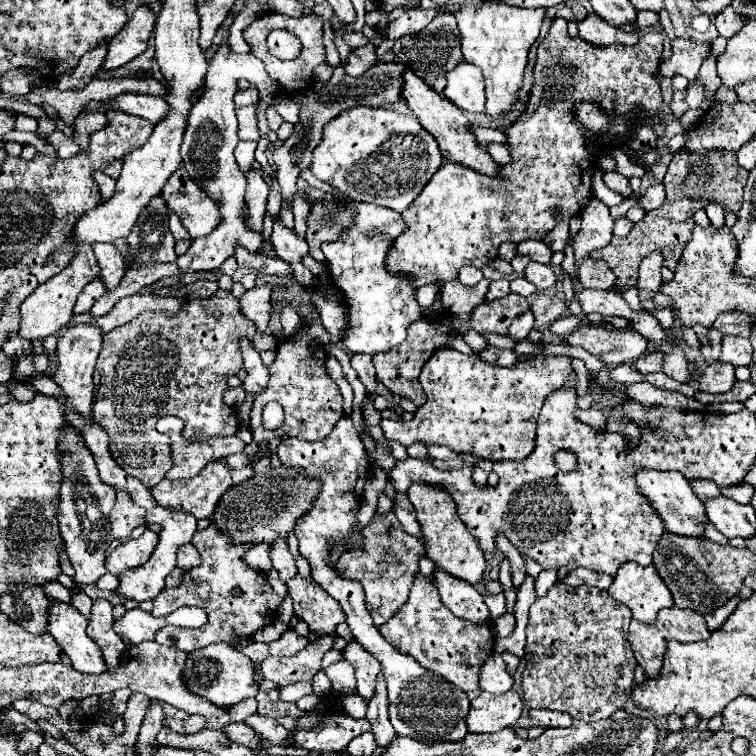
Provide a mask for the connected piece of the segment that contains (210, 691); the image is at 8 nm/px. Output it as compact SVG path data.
M223 642L191 652L183 668L183 682L187 682L187 688L191 688L191 692L195 692L201 698L207 698L211 704L219 708L229 708L245 698L257 696L259 692L259 686L253 680L251 660L235 646L229 646Z

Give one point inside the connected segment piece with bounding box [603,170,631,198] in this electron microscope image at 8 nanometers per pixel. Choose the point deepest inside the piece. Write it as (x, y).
(614, 180)

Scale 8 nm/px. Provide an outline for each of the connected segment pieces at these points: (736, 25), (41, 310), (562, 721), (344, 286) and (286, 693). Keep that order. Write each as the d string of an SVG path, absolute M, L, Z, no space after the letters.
M725 6L725 8L717 14L717 18L715 18L717 32L719 32L719 36L723 36L723 38L735 36L735 32L739 32L739 30L743 28L743 24L747 24L747 22L749 22L749 18L737 14L731 6Z
M83 244L83 248L77 248L77 256L73 258L73 262L59 272L57 276L53 276L51 280L47 280L45 284L41 284L39 288L35 288L35 292L21 304L21 321L18 335L11 337L2 349L4 353L11 359L18 359L32 354L31 338L45 338L56 333L59 328L63 328L73 317L73 306L77 300L77 294L99 276L99 264L97 258L93 254L93 248L87 248Z
M529 710L529 716L545 728L553 728L553 726L565 728L573 722L571 716L567 716L567 712L553 712L553 710Z
M355 202L357 218L353 228L341 234L341 240L323 244L323 254L331 272L335 286L343 292L349 310L349 328L343 336L343 344L349 352L377 354L397 348L405 336L411 322L421 318L421 308L415 300L415 290L409 278L395 276L385 270L385 256L393 240L403 233L401 215L395 210Z
M301 682L301 684L289 684L287 688L279 690L279 700L283 702L297 702L301 696L313 694L311 682Z

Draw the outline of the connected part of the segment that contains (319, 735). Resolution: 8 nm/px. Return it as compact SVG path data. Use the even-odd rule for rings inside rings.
M333 714L313 730L293 732L293 744L311 752L343 752L355 736L369 730L371 724L365 718L355 720L347 714Z

